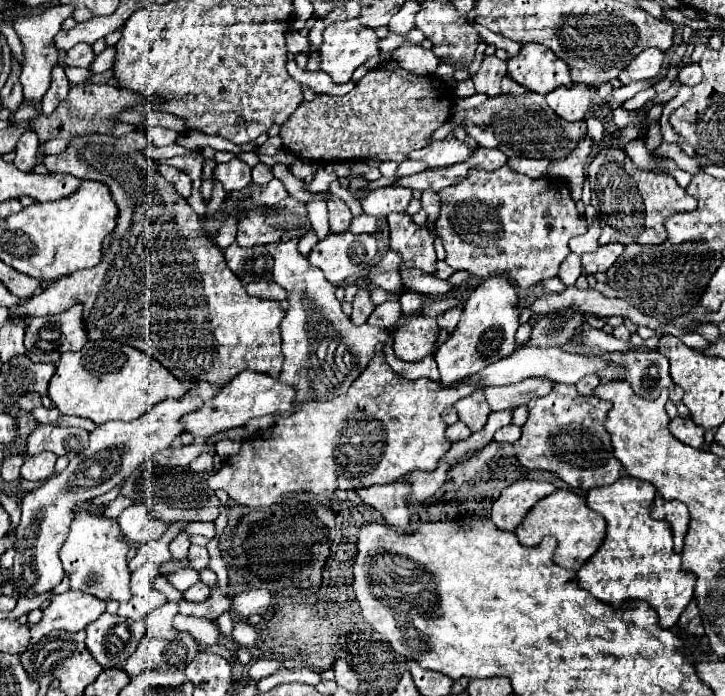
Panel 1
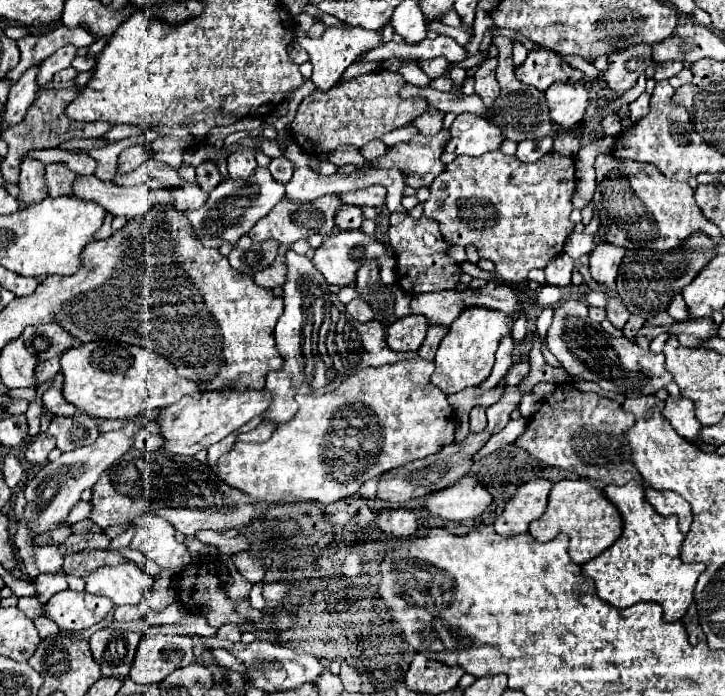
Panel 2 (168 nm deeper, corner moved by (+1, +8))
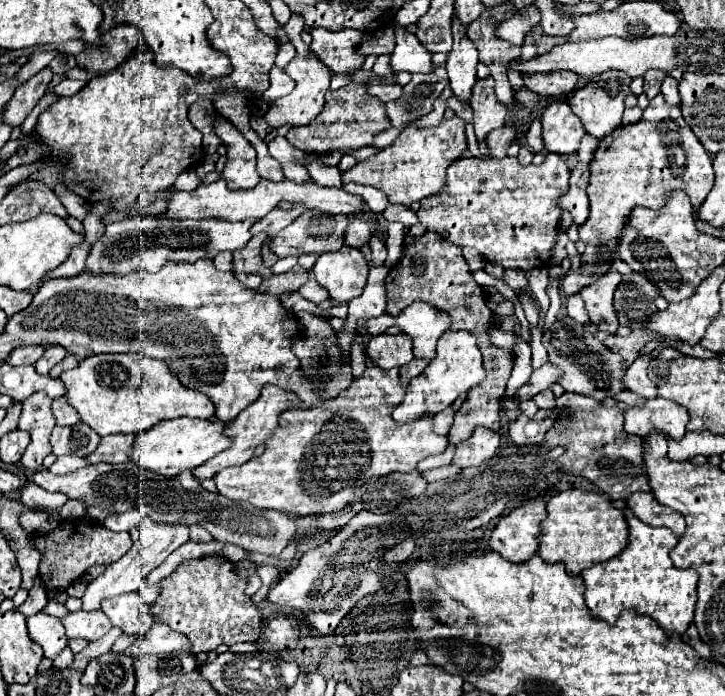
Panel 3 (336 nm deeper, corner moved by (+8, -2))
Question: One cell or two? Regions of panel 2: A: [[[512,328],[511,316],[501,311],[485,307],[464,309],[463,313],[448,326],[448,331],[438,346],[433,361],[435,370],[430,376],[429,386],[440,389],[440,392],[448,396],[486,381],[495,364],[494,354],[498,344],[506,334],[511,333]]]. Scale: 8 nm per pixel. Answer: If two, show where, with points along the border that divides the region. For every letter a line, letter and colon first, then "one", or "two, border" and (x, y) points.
A: one

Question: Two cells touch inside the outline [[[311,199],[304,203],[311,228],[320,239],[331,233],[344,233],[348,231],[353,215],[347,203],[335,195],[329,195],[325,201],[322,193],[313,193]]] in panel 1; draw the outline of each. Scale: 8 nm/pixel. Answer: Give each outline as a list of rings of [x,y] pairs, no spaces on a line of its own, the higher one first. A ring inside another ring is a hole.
[[[313,193],[311,199],[304,203],[311,228],[320,239],[324,239],[330,232],[328,223],[328,209],[322,193]]]
[[[329,195],[326,201],[328,209],[328,223],[331,233],[344,233],[348,231],[353,215],[347,203],[335,195]]]

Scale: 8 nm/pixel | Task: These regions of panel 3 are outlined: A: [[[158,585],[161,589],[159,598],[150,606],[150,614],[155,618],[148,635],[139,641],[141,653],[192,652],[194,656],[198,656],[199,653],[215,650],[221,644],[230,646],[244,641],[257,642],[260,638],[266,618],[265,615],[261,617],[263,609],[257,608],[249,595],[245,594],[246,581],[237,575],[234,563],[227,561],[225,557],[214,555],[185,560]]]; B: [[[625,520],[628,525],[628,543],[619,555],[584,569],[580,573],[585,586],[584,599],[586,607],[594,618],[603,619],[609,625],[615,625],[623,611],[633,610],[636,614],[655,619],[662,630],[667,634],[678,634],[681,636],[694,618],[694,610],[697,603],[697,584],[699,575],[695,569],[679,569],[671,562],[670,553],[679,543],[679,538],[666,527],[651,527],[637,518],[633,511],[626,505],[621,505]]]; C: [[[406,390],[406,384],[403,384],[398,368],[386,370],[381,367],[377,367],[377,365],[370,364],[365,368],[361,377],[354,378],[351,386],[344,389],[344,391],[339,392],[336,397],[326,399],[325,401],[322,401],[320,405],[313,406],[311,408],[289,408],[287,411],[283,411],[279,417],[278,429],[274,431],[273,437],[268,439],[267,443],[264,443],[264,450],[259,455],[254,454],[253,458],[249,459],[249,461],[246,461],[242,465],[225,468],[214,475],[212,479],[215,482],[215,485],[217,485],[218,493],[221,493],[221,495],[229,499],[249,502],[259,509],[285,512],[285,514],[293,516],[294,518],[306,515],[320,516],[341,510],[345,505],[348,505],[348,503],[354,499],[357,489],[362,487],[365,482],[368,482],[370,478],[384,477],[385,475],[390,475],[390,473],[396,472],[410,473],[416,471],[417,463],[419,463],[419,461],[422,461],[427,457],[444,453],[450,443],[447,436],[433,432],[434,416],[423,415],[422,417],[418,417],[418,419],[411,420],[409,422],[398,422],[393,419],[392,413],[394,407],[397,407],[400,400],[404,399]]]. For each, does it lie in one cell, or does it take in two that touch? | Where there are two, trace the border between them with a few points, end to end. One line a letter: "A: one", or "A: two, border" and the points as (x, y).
A: two, border (155, 617), (180, 632), (187, 639), (190, 651)
B: one
C: one

